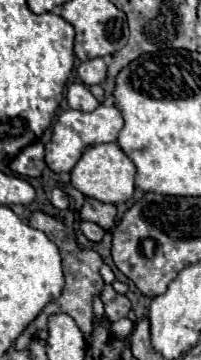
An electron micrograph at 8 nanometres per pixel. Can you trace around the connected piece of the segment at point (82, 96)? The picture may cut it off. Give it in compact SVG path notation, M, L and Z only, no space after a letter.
M70 84L68 92L66 92L66 100L68 106L74 110L82 110L82 112L90 112L94 108L98 108L98 100L92 96L92 92L88 90L86 84Z

